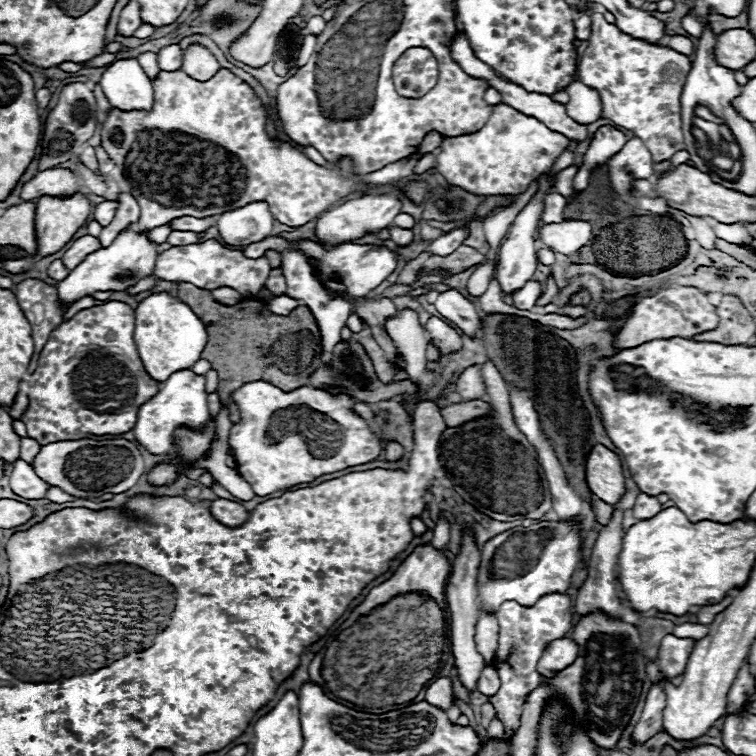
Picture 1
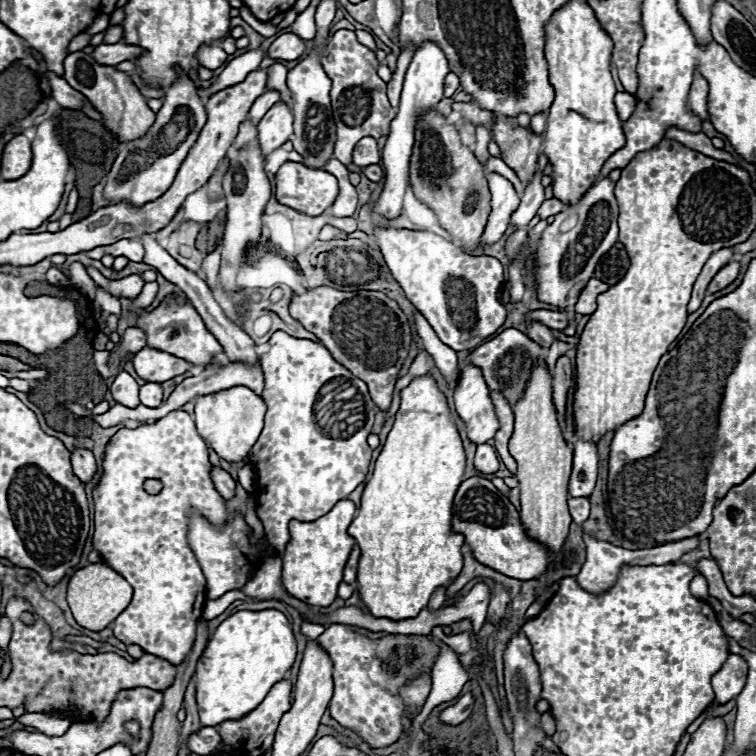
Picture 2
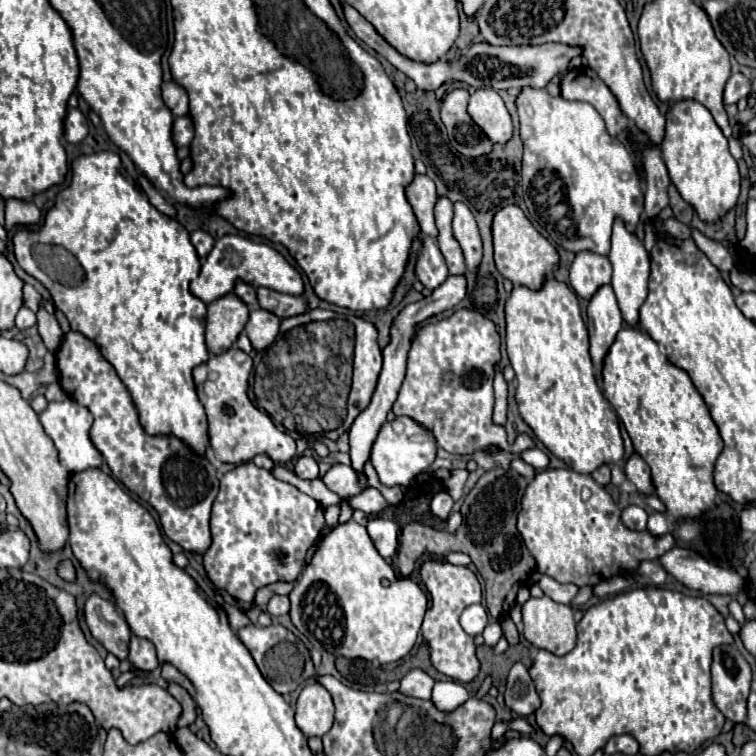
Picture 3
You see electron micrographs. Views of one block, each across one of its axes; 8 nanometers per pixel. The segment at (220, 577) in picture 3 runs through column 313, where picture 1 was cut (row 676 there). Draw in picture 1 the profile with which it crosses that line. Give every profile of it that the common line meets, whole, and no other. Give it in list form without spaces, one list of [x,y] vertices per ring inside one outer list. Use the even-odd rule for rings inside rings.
[[[546,594],[542,596],[534,606],[522,606],[518,602],[504,602],[496,610],[500,632],[498,632],[498,648],[494,654],[494,668],[500,678],[500,688],[494,696],[488,696],[488,702],[496,708],[496,716],[502,722],[504,738],[512,740],[522,716],[522,706],[526,704],[526,698],[538,684],[542,684],[546,678],[536,672],[536,662],[540,660],[546,646],[558,638],[564,638],[566,632],[574,624],[574,606],[568,594]]]

